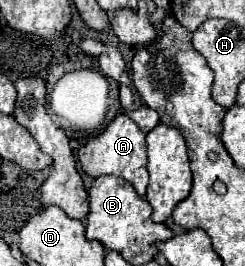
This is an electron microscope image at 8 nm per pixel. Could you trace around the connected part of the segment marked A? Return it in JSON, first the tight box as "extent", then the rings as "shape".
{"extent":[78,115,148,197],"shape":[[[118,115],[108,127],[108,131],[102,135],[92,137],[86,141],[80,151],[78,151],[78,161],[84,169],[86,175],[98,177],[98,175],[114,175],[114,177],[124,177],[134,191],[144,197],[146,195],[146,185],[148,185],[148,171],[146,171],[147,155],[145,134],[140,131],[138,125],[128,117],[128,115]]]}

